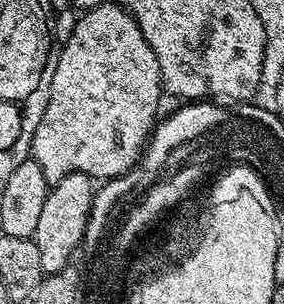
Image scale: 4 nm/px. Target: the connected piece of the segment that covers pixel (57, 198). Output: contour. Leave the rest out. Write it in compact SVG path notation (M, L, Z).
M69 174L64 176L64 180L51 185L33 236L36 248L40 252L40 268L43 275L60 272L65 266L71 265L73 258L70 257L79 253L95 193L95 183L87 174Z

